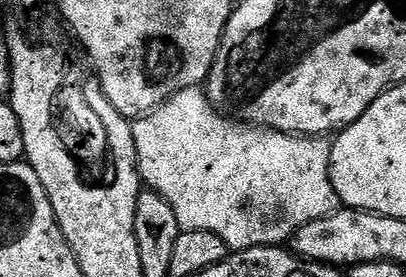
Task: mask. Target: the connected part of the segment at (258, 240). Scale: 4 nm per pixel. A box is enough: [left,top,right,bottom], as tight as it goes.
[132,88,337,250]

